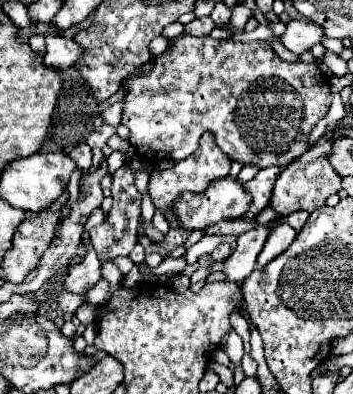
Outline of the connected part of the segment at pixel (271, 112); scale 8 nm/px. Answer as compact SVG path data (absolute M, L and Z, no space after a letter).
M186 32L172 38L168 50L154 58L148 74L134 76L126 84L128 94L124 96L122 124L130 130L130 144L134 150L150 162L158 162L162 158L176 162L184 160L198 148L200 136L204 132L212 132L222 152L232 160L252 164L256 168L284 168L308 150L308 136L312 128L324 118L332 104L330 84L314 64L284 62L268 42L214 40L210 36L194 38Z

